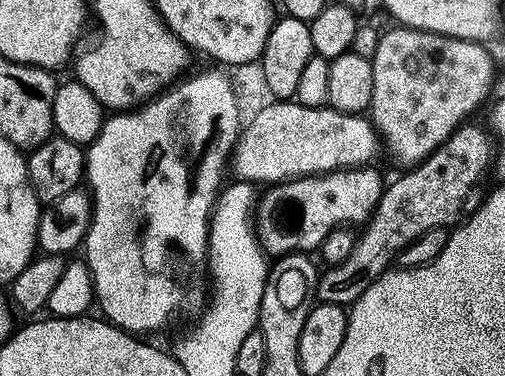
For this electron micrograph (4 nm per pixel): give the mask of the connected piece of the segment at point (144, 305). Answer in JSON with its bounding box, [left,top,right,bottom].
[82,69,242,336]

